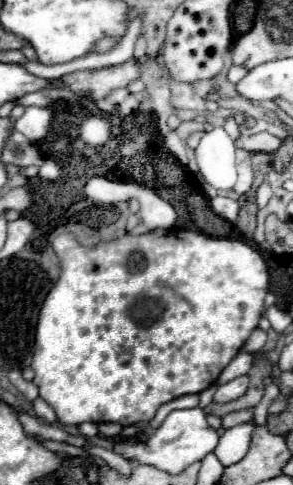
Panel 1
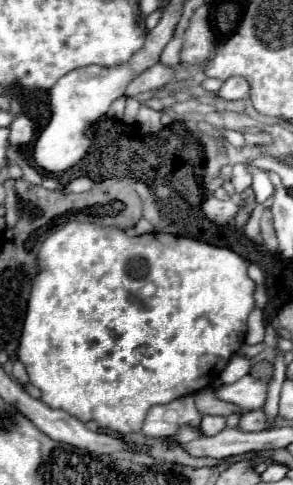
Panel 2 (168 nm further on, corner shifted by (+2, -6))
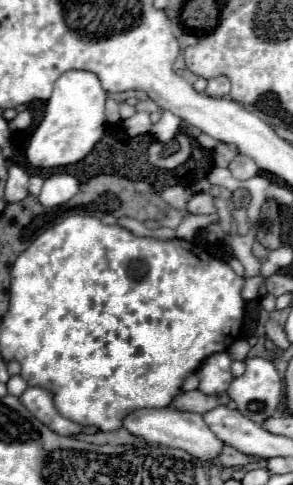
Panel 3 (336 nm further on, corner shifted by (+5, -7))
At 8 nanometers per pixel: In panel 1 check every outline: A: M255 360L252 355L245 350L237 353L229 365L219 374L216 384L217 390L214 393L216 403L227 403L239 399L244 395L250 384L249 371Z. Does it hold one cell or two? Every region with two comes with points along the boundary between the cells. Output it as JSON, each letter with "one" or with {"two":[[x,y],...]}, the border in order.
{"A":{"two":[[247,375],[241,374],[218,386]]}}

